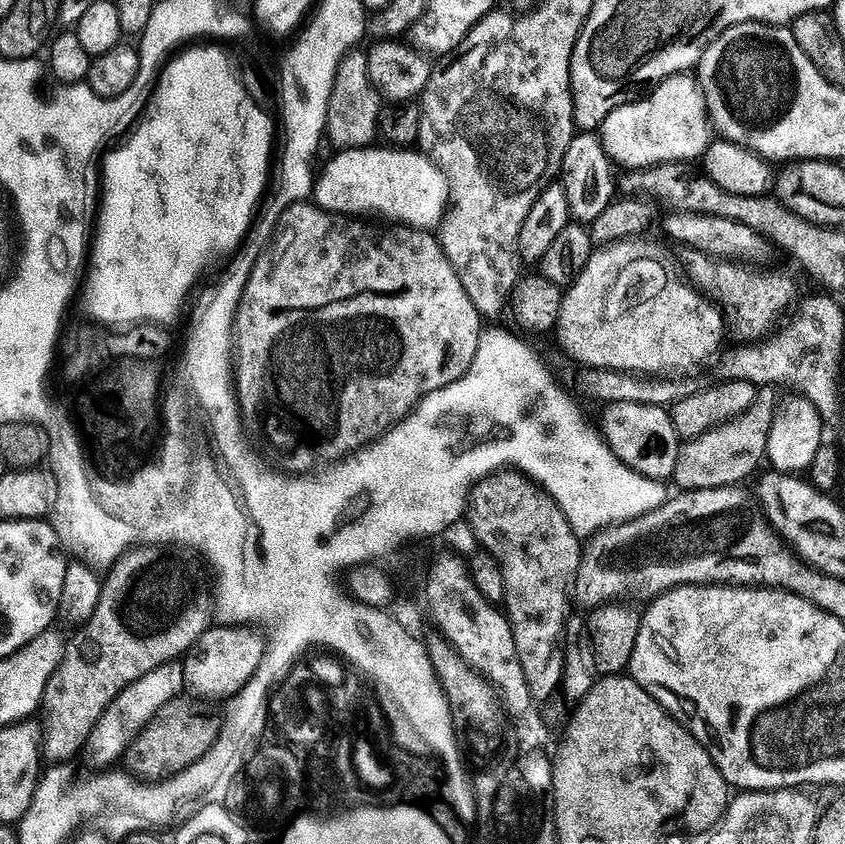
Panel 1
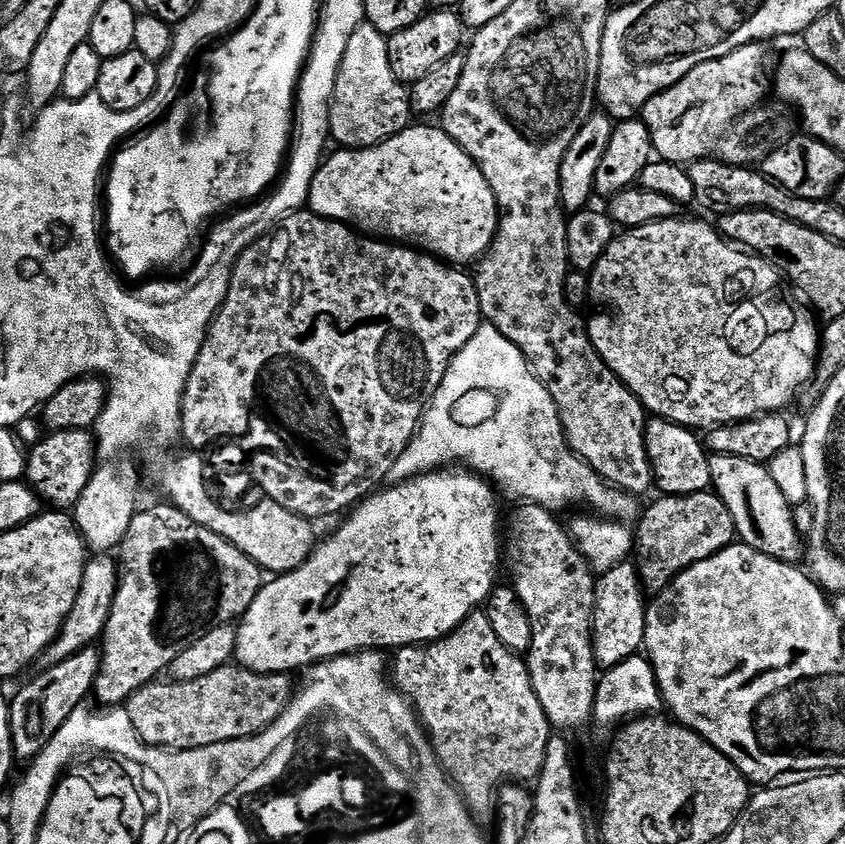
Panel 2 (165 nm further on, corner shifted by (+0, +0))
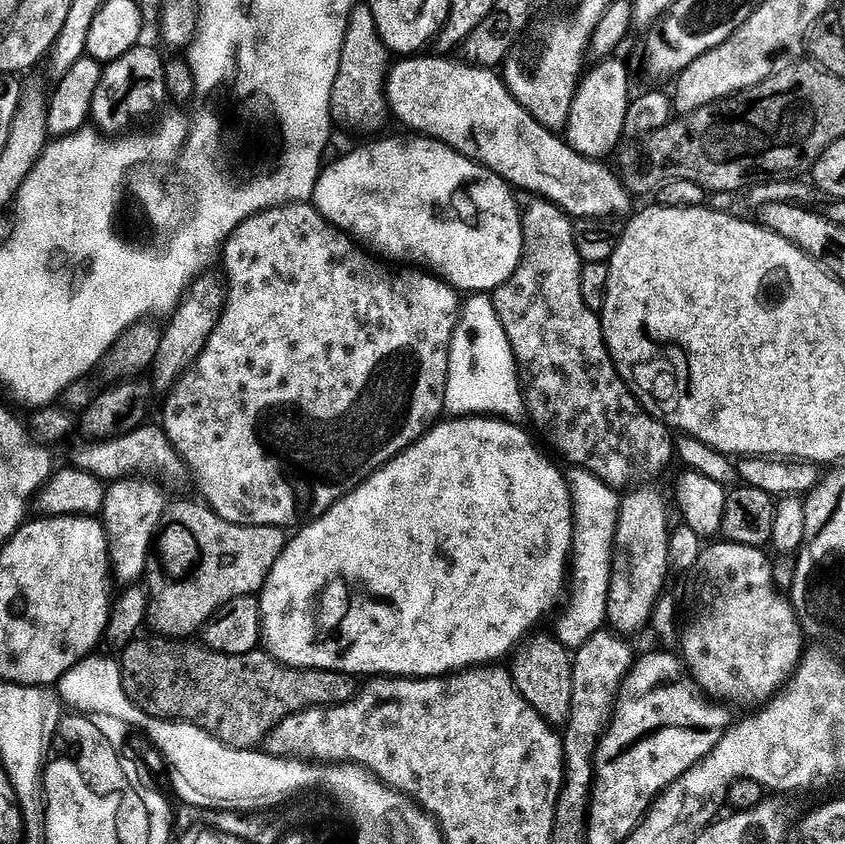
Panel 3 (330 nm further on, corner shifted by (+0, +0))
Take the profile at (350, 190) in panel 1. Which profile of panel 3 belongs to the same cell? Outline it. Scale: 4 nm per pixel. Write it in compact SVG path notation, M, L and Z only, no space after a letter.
M416 134L411 138L413 140L380 140L382 138L376 138L371 141L373 144L346 153L341 160L334 161L329 168L327 165L320 173L311 203L333 226L345 232L347 236L351 236L369 253L375 254L385 261L395 262L400 266L415 266L417 269L427 270L431 275L439 276L441 280L445 280L451 288L456 289L460 294L491 294L495 292L512 277L514 270L518 270L518 262L524 253L524 231L520 221L522 208L519 203L516 205L517 193L496 172L491 172L490 169L483 168L481 164L476 164L470 158L458 154L450 146L429 139L424 135Z

